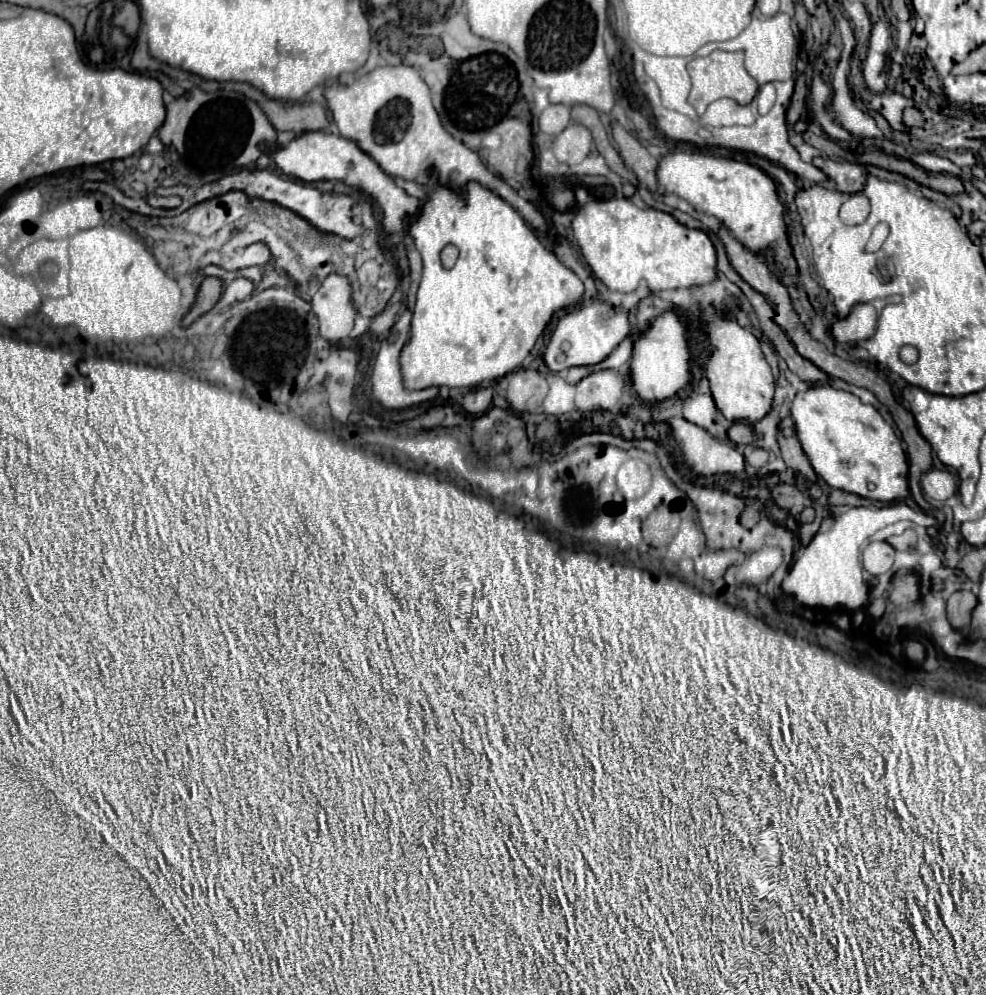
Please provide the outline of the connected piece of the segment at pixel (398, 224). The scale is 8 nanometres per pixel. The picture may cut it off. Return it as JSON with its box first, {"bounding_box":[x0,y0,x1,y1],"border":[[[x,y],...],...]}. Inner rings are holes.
{"bounding_box":[269,130,419,244],"border":[[[309,130],[297,134],[287,146],[281,146],[269,152],[271,160],[283,174],[299,178],[303,182],[317,182],[317,180],[341,180],[349,186],[357,186],[363,194],[369,196],[375,204],[383,208],[383,228],[389,236],[391,244],[399,244],[405,234],[405,216],[413,216],[419,210],[419,200],[407,196],[401,188],[395,186],[393,178],[387,176],[381,166],[359,148],[357,142],[343,138],[339,134],[331,134],[327,130]]]}

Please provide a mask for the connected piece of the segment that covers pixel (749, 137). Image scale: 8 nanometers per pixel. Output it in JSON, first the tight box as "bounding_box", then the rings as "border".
{"bounding_box":[741,80,825,182],"border":[[[788,80],[785,82],[779,82],[779,88],[777,88],[777,100],[775,100],[775,106],[769,110],[767,116],[762,116],[758,113],[756,96],[752,100],[749,106],[751,114],[755,116],[755,124],[753,128],[749,128],[749,132],[741,132],[741,140],[745,140],[745,144],[749,144],[749,152],[755,152],[757,156],[763,156],[775,164],[779,164],[781,168],[789,170],[789,172],[795,172],[797,176],[803,176],[811,182],[821,182],[825,178],[825,174],[815,168],[813,164],[805,164],[801,158],[799,158],[799,152],[789,144],[787,140],[787,124],[785,124],[785,110],[789,106],[789,100],[791,100],[791,94],[794,91],[794,80]]]}

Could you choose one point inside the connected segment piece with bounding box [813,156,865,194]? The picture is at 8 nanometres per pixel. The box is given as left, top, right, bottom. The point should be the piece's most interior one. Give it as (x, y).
(848, 177)

